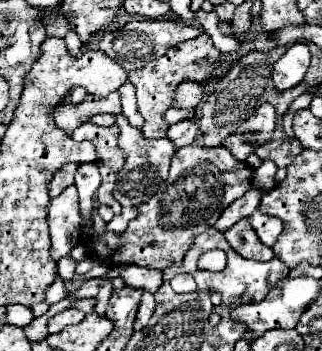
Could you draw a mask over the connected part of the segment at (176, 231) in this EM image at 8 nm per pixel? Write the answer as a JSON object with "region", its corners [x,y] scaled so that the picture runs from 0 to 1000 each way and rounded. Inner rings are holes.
{"region":[[[584,413],[565,419],[540,436],[534,447],[534,470],[528,470],[528,499],[516,510],[516,538],[491,544],[466,561],[466,573],[441,578],[441,590],[429,595],[429,618],[416,630],[404,630],[391,664],[379,670],[354,670],[323,658],[311,675],[292,675],[286,652],[273,658],[267,675],[267,709],[292,726],[304,726],[304,738],[317,738],[335,761],[373,755],[373,749],[416,749],[416,755],[460,755],[472,766],[503,766],[516,761],[516,749],[559,749],[565,726],[578,721],[584,698],[602,687],[609,670],[621,670],[634,652],[658,647],[671,635],[671,624],[683,618],[683,607],[739,561],[752,561],[783,527],[783,481],[727,453],[714,442],[714,430],[702,419],[615,419],[615,413]]]}

